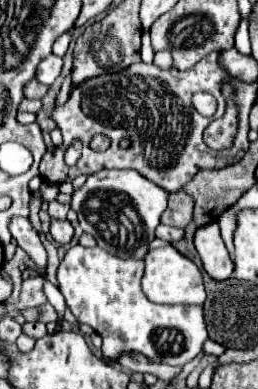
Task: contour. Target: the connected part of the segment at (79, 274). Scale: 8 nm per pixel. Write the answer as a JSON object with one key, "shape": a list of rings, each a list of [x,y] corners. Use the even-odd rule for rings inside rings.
{"shape":[[[71,246],[57,268],[57,284],[65,298],[65,304],[81,324],[89,324],[97,334],[103,338],[103,354],[115,360],[121,352],[143,352],[149,360],[169,366],[185,366],[197,354],[201,354],[201,346],[207,340],[207,328],[203,320],[201,308],[191,306],[161,306],[149,302],[147,296],[141,292],[141,276],[143,276],[143,262],[135,260],[119,260],[109,252],[103,252],[99,246],[85,248],[85,246]]]}

